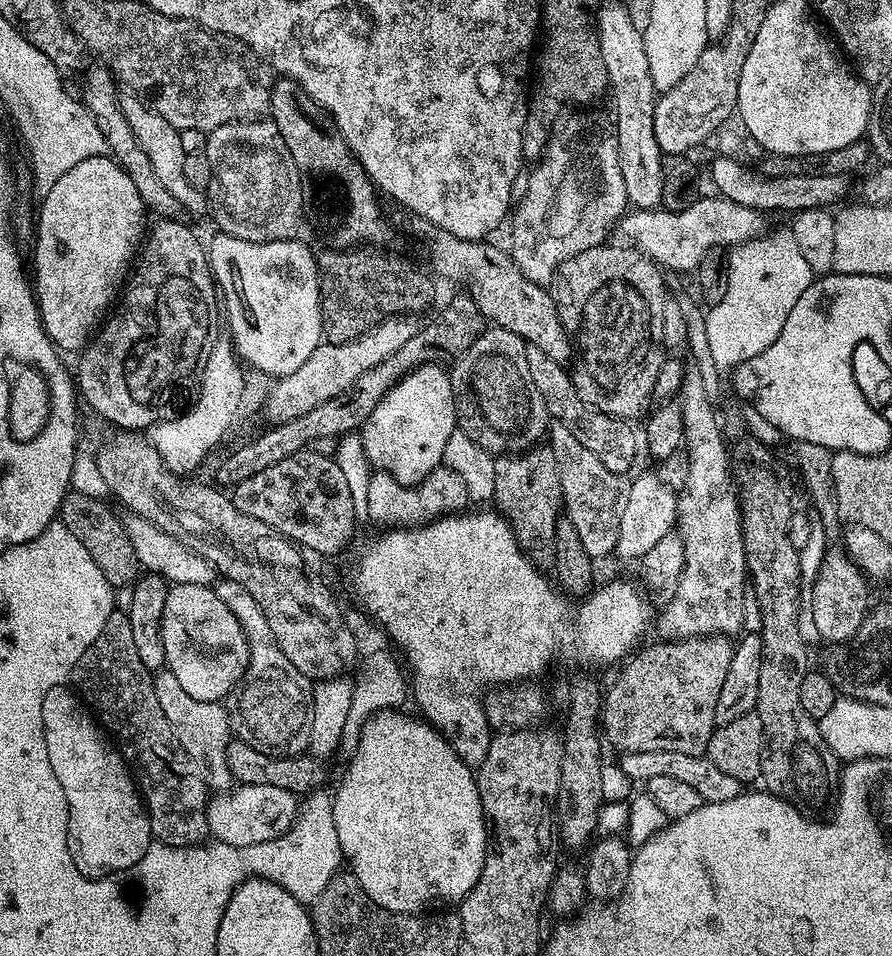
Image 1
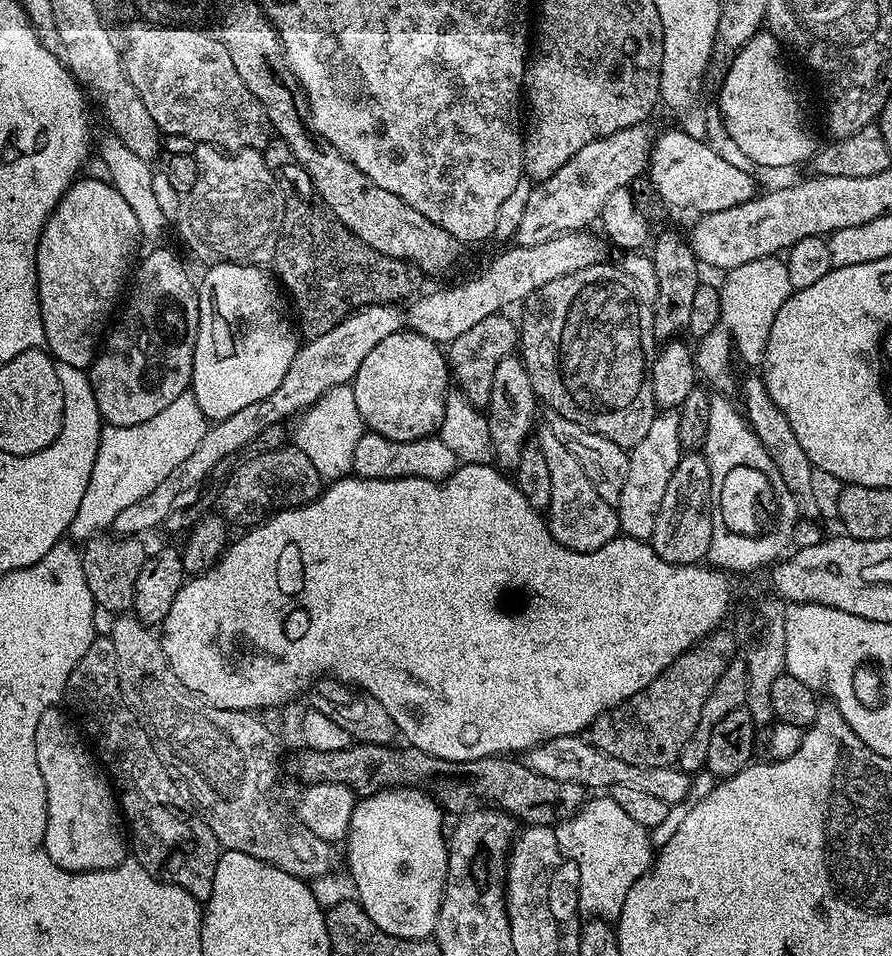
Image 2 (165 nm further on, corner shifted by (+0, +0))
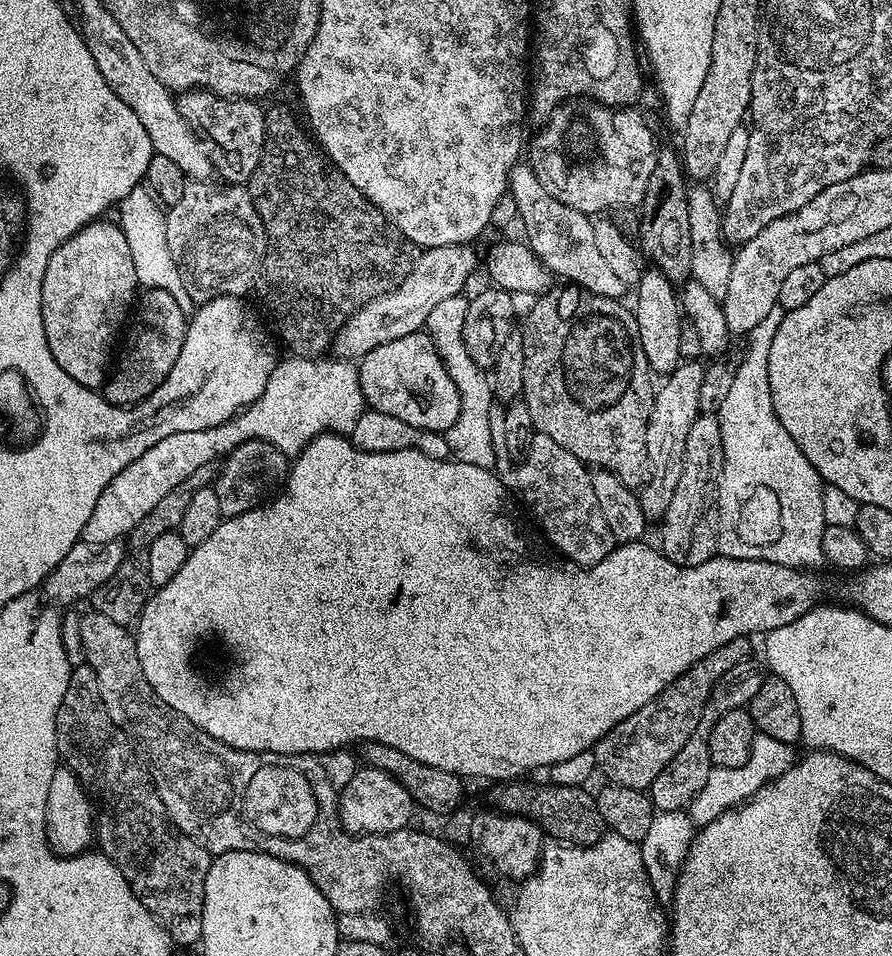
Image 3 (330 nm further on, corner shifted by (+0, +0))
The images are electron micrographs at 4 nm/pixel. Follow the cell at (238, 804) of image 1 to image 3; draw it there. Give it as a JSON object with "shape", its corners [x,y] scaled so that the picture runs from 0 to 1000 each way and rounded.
{"shape":[[[400,802],[397,814],[379,828],[381,863],[388,870],[401,874],[432,874],[459,865],[463,861],[462,845],[464,838],[455,822],[423,803]]]}

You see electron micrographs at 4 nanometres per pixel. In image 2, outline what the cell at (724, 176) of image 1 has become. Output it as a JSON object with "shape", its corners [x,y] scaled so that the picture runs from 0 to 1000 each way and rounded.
{"shape":[[[762,134],[734,143],[728,162],[728,191],[750,217],[776,218],[789,225],[818,219],[850,204],[846,186],[836,177],[816,169],[791,150],[790,145],[771,141]]]}

